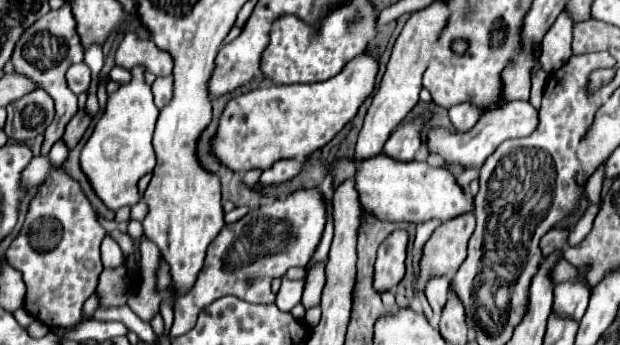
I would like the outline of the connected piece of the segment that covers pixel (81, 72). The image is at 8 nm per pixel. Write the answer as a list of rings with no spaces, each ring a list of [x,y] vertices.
[[[86,63],[72,65],[66,73],[66,81],[68,81],[68,87],[72,89],[72,93],[76,93],[76,95],[84,93],[90,87],[90,69],[86,67]]]

